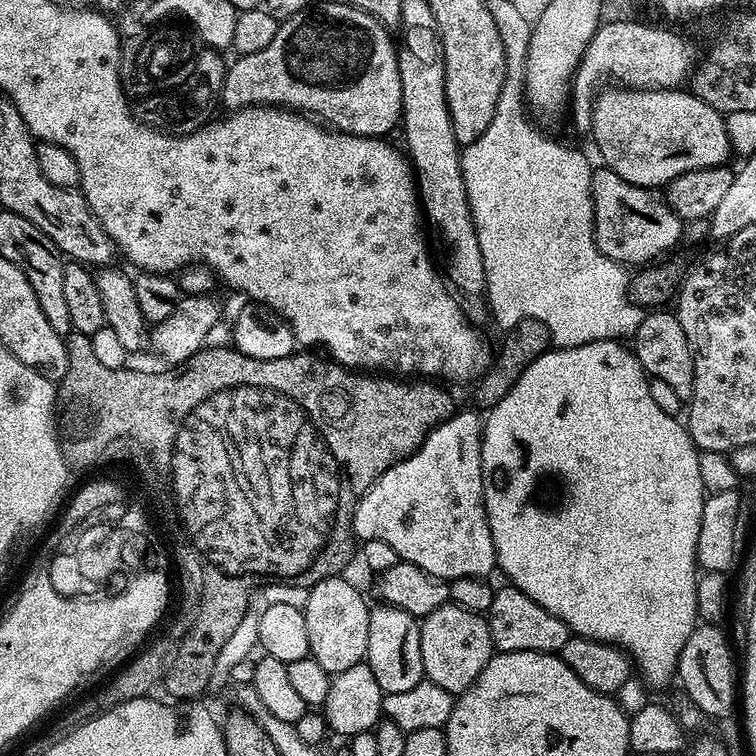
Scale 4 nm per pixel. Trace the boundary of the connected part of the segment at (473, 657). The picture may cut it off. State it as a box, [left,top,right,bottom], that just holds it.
[420,602,494,694]

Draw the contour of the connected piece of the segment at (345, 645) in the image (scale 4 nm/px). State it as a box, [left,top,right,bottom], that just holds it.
[303,575,370,672]

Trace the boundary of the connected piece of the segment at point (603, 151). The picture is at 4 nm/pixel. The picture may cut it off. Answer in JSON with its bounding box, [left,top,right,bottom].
[592,86,733,189]

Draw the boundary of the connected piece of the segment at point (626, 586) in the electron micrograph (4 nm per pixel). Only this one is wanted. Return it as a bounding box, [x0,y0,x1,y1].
[480,340,706,690]

